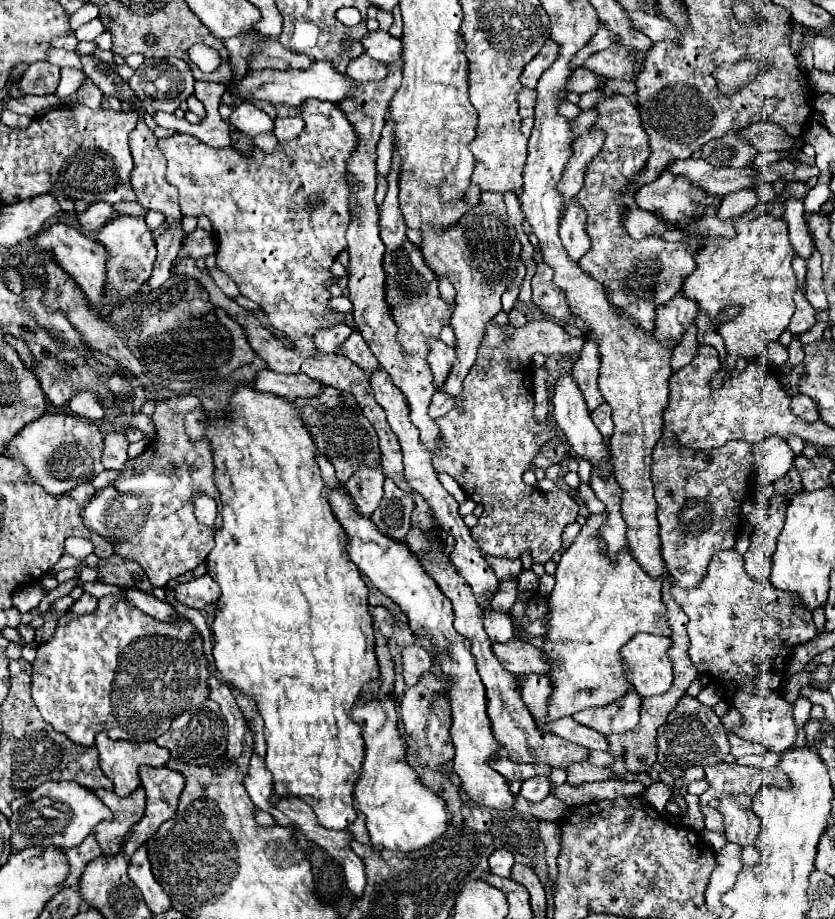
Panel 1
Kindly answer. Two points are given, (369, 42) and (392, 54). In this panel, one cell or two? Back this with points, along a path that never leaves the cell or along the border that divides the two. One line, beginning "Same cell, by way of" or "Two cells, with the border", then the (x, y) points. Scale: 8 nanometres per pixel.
Same cell, by way of (384, 42)

